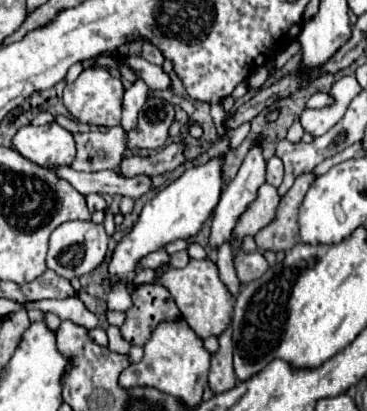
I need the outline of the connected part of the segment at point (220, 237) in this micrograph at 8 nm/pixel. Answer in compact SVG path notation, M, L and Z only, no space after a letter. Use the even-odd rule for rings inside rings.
M252 149L246 155L238 175L222 191L220 203L212 217L212 233L210 233L212 249L218 249L220 245L230 241L234 227L238 225L246 209L256 201L258 189L264 183L266 183L266 161L260 149Z

